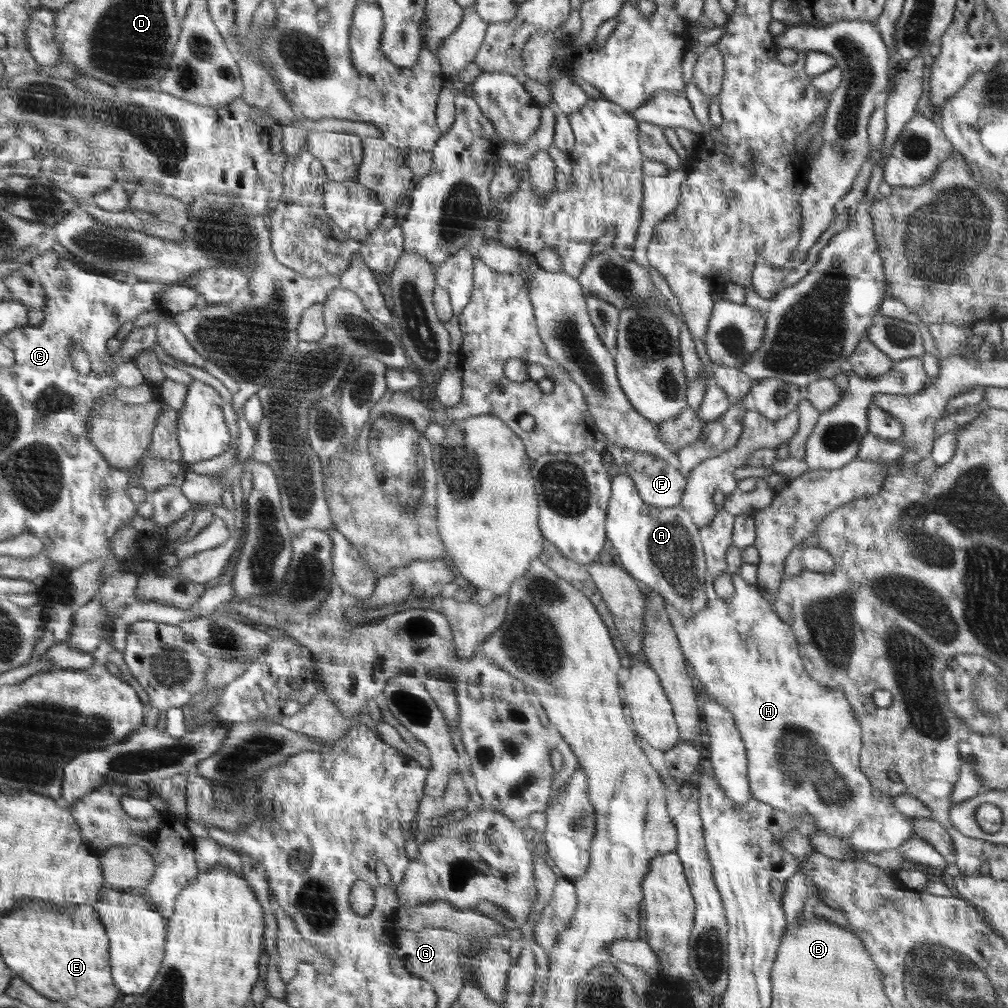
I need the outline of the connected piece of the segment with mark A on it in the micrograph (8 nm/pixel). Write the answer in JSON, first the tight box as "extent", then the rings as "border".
{"extent":[605,473,708,618],"border":[[[625,473],[612,479],[611,497],[606,513],[605,533],[612,542],[618,564],[645,589],[663,596],[666,604],[671,605],[683,618],[693,618],[705,606],[708,595],[705,591],[706,563],[703,546],[699,537],[699,526],[680,506],[658,508],[646,504],[638,494],[634,481]]]}

